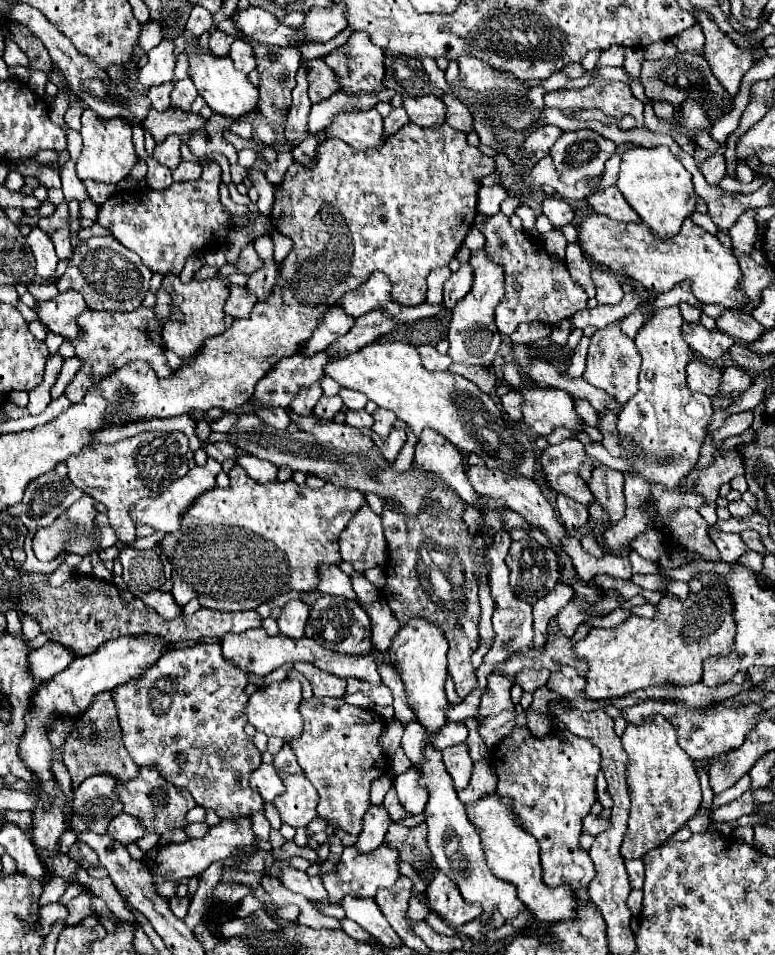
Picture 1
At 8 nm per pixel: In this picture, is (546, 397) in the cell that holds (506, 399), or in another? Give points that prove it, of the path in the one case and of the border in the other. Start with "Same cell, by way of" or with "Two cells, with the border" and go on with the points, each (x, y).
Two cells, with the border (520, 389), (521, 394), (524, 398), (524, 404), (522, 407), (524, 416), (523, 421)

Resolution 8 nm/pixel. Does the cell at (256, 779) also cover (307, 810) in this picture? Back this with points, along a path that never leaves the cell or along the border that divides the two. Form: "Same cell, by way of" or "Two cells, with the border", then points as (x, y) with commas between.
Two cells, with the border (272, 764), (285, 785), (284, 794), (275, 798), (273, 803)

